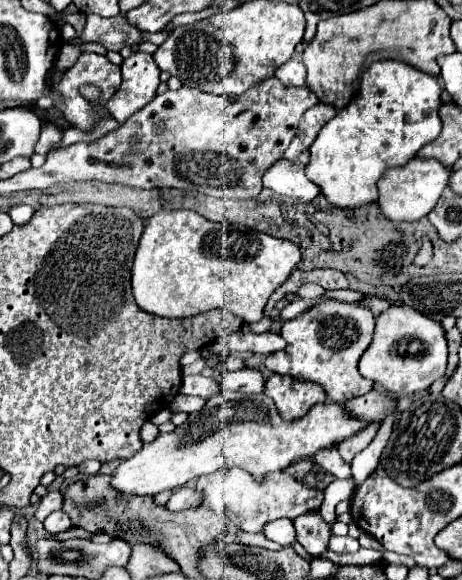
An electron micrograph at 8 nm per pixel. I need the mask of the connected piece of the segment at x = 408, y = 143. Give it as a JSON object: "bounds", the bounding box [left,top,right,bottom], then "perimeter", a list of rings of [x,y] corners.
{"bounds":[306,61,440,209],"perimeter":[[[402,61],[372,63],[362,75],[360,91],[352,103],[338,111],[310,145],[306,177],[320,187],[320,193],[334,207],[358,209],[376,203],[376,183],[384,171],[406,165],[426,143],[440,135],[440,93],[436,77]]]}

